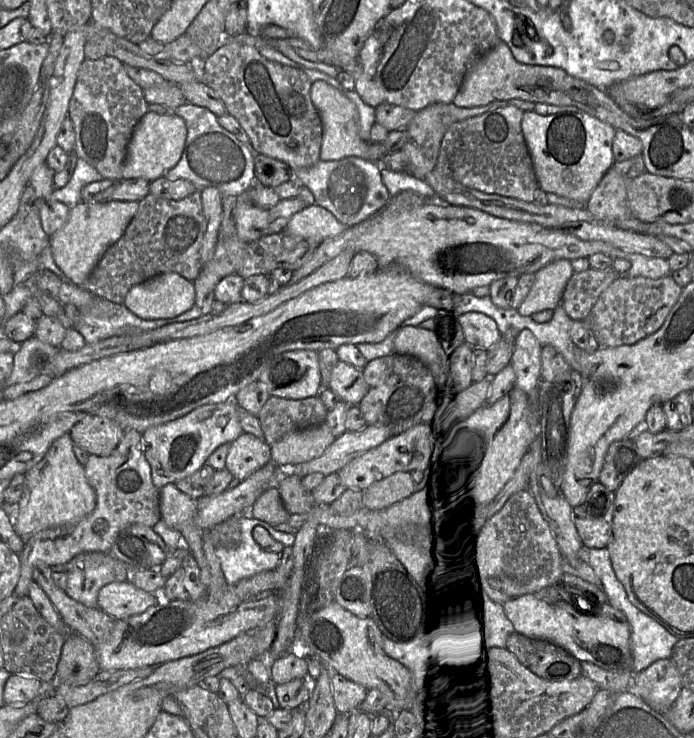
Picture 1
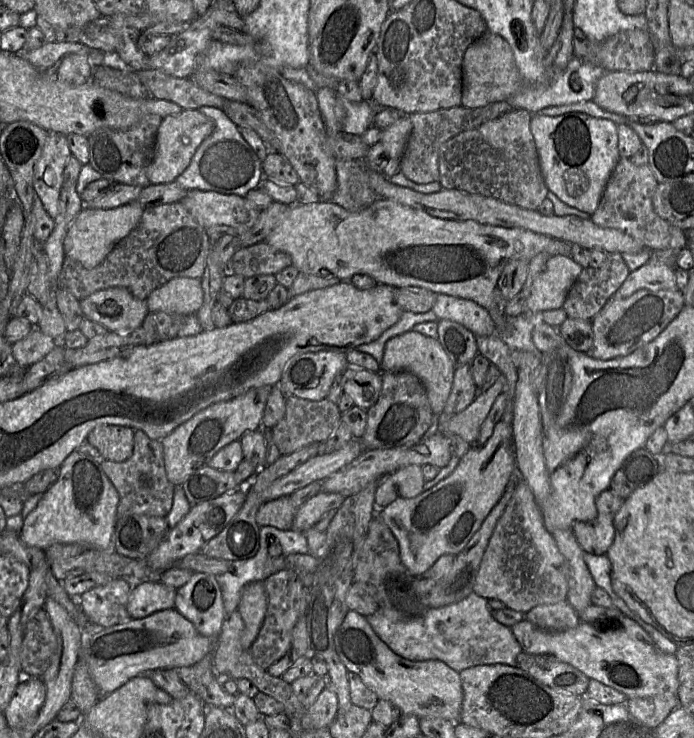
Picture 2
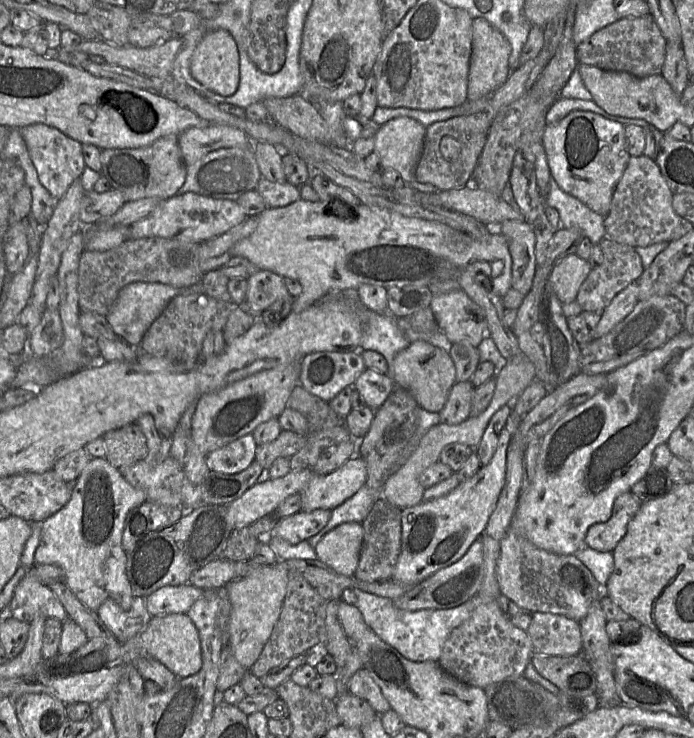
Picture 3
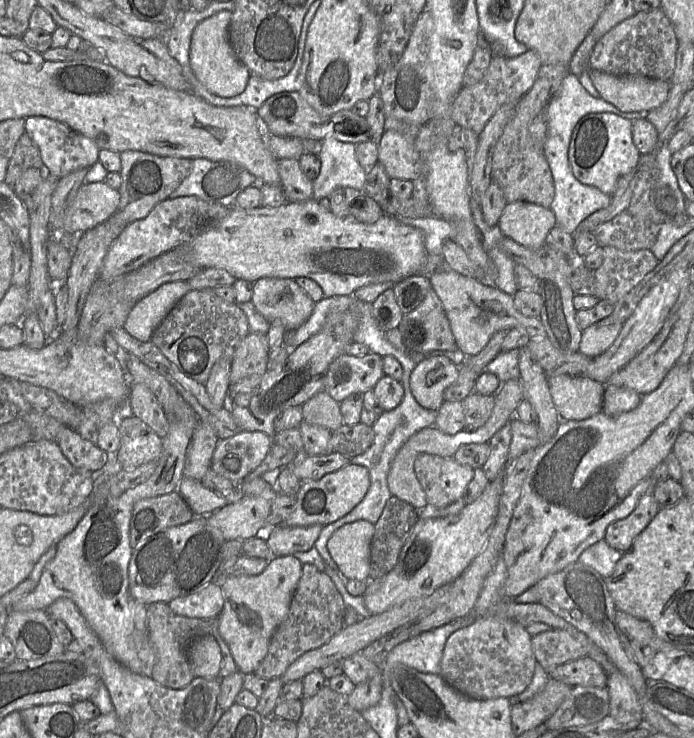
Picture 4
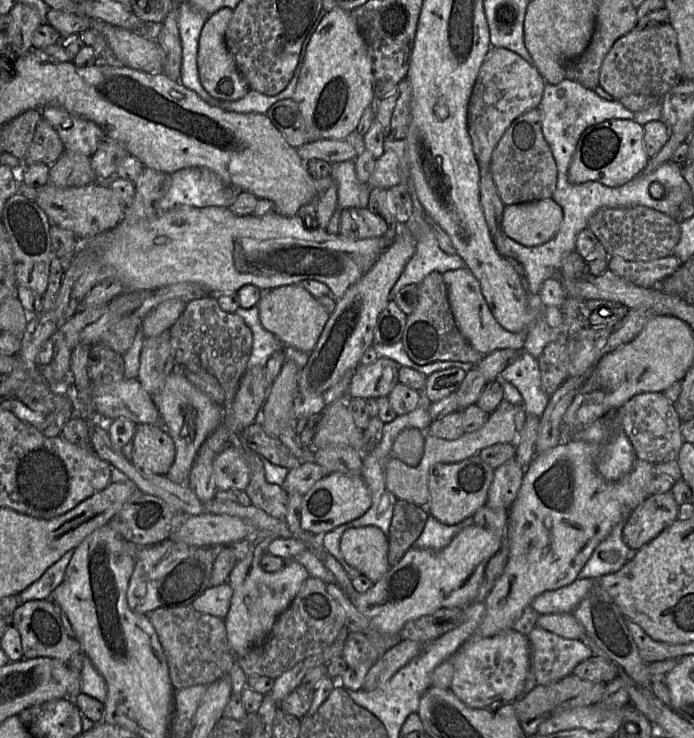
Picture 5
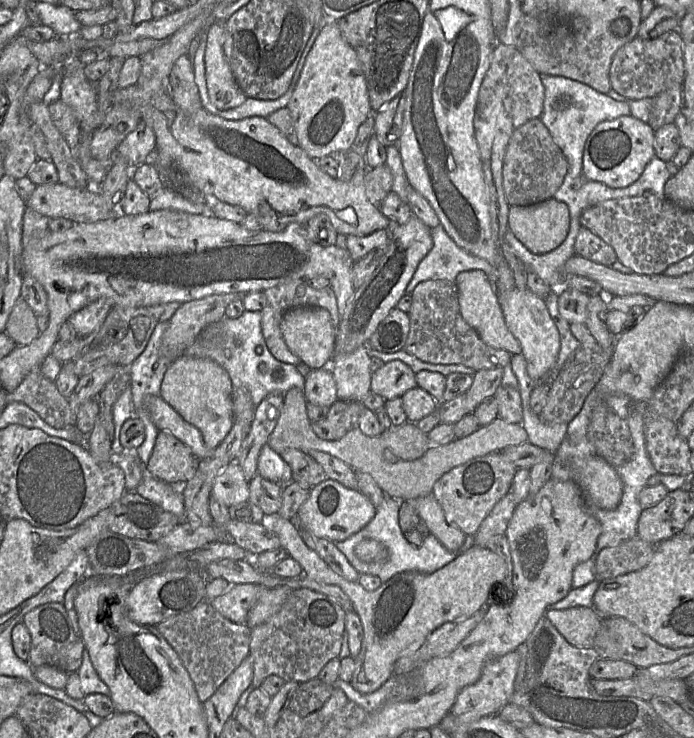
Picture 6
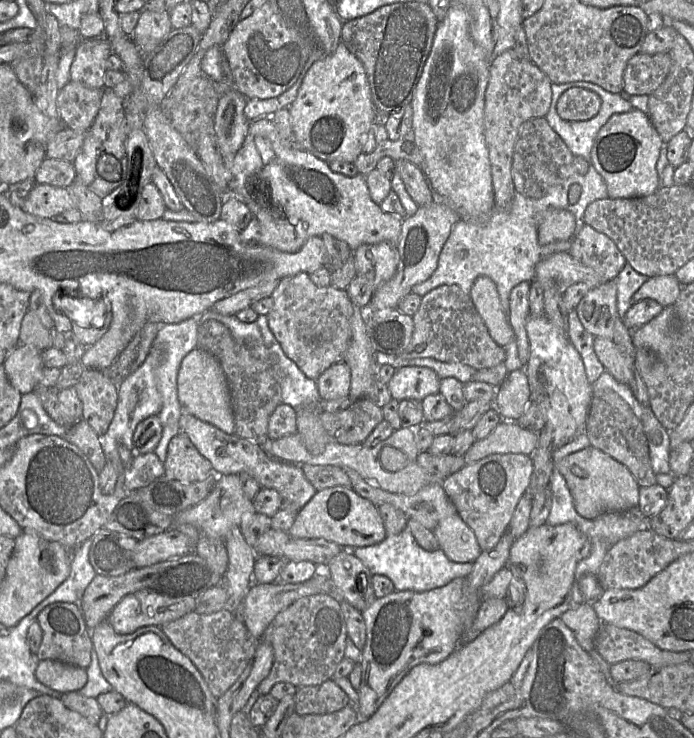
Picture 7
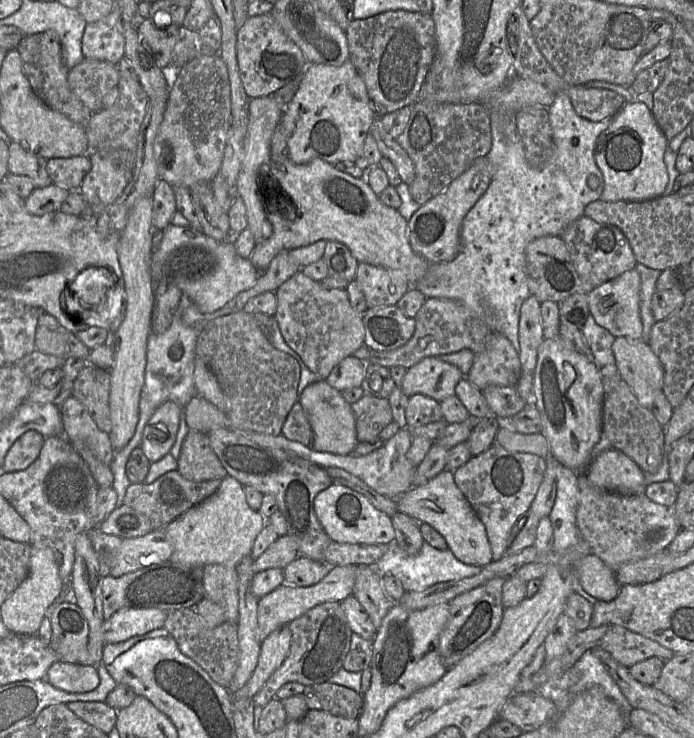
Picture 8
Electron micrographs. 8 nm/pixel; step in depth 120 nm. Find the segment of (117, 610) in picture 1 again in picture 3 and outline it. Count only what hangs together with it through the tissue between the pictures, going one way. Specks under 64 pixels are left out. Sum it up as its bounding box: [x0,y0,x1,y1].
[145,584,204,617]

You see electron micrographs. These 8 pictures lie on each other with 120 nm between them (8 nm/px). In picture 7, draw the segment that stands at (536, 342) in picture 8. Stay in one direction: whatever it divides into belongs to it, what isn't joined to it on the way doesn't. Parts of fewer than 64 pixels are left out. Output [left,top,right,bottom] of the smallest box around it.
[507,282,530,369]

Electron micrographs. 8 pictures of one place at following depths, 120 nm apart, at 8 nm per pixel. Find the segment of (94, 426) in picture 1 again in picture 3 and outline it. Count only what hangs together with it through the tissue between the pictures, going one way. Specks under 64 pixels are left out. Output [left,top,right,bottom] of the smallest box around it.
[103,423,148,468]

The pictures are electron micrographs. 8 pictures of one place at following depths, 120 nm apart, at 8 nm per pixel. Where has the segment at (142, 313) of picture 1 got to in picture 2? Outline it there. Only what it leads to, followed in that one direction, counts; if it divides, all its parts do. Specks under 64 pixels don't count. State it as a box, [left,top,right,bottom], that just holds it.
[146,277,203,314]

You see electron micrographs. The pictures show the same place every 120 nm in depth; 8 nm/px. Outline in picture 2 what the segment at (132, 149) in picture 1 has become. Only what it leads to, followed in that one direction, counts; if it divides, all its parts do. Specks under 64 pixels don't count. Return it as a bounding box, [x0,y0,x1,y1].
[146,110,214,184]

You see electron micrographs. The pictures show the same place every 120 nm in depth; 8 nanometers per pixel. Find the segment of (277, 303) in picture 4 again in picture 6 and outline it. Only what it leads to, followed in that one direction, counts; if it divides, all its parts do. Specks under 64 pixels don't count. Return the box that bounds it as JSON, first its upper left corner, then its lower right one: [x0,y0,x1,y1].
[280,306,336,370]

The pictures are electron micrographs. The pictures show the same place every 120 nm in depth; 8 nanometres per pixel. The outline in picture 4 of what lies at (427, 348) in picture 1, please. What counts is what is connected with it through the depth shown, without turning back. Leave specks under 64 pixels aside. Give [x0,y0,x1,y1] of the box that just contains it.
[410,356,458,411]

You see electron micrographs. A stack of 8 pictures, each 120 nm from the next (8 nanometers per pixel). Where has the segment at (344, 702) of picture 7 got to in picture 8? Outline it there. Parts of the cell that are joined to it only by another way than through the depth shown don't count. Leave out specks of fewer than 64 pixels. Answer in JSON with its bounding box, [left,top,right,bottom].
[302,683,363,719]

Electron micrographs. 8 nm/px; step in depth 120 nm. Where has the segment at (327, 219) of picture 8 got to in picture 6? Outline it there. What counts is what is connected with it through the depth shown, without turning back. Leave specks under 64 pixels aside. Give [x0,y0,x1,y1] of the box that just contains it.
[140,93,390,236]

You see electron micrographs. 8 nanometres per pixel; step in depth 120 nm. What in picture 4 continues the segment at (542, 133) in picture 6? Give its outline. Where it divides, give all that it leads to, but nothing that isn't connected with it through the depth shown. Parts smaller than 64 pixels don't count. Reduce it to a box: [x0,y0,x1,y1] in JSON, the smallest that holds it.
[492,64,570,208]

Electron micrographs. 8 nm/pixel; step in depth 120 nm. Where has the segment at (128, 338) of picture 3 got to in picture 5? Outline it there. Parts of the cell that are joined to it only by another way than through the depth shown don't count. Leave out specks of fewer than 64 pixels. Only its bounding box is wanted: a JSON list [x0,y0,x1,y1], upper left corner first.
[140,299,186,339]

